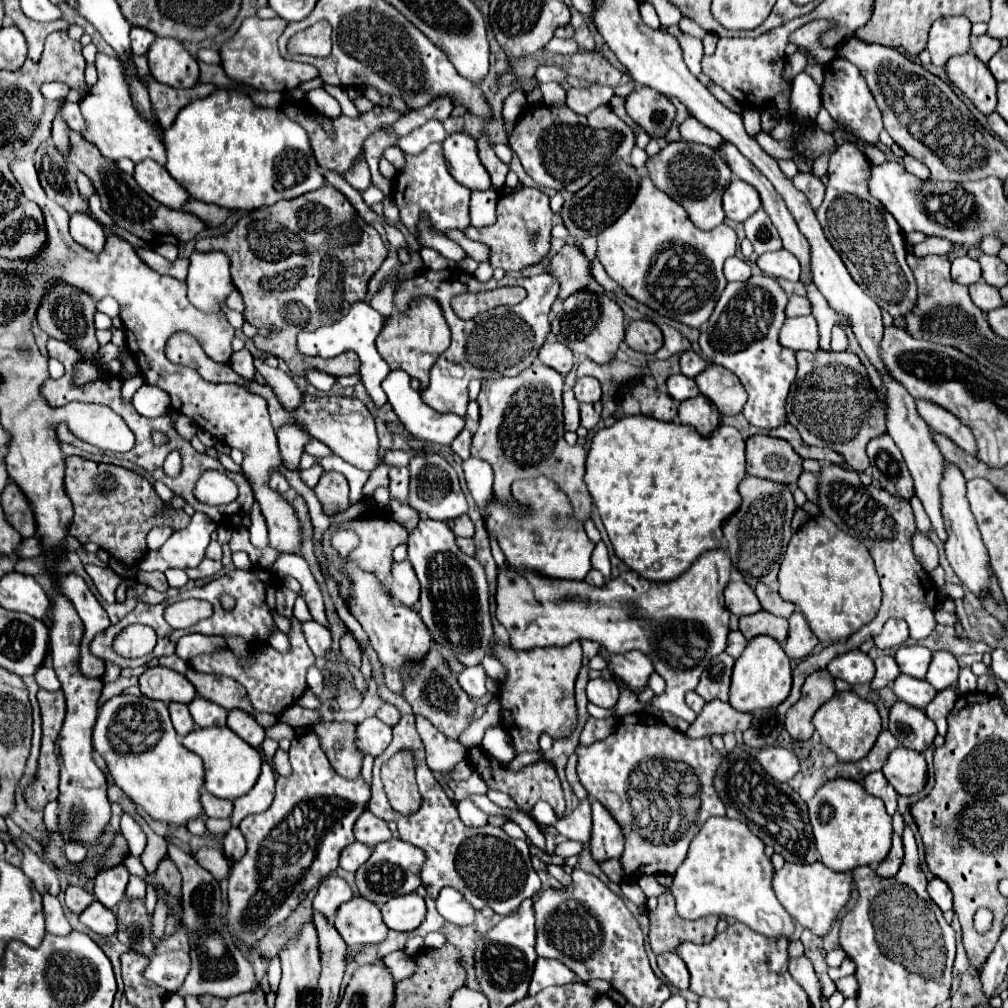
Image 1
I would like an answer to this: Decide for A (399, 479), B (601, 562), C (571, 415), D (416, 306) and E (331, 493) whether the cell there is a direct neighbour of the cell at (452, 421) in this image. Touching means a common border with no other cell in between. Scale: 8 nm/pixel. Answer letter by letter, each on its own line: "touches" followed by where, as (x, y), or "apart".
A: apart
B: apart
C: apart
D: touches (403, 371)
E: apart

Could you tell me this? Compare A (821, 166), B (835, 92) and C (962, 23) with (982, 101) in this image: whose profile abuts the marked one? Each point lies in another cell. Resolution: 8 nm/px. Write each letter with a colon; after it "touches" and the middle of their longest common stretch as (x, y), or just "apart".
A: apart
B: apart
C: touches (955, 56)

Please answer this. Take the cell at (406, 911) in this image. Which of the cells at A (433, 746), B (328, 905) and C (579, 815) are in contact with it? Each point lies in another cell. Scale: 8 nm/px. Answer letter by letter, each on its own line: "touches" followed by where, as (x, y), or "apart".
A: apart
B: apart
C: apart

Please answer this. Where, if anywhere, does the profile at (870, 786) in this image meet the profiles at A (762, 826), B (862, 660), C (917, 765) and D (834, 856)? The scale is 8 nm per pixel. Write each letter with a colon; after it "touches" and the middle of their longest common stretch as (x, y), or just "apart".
A: apart
B: apart
C: touches (890, 783)
D: touches (878, 798)

